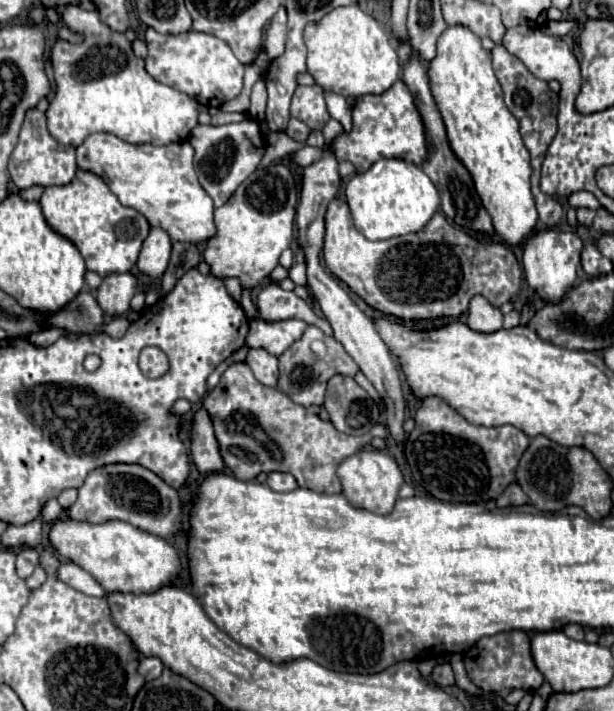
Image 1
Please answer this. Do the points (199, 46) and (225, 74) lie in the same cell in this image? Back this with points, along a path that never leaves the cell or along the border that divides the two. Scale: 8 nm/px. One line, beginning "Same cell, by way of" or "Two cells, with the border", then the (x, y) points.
Same cell, by way of (198, 66)

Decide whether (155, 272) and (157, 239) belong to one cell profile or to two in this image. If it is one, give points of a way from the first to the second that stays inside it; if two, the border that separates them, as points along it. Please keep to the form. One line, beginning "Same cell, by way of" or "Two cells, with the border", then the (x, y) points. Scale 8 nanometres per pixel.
Same cell, by way of (154, 253)

